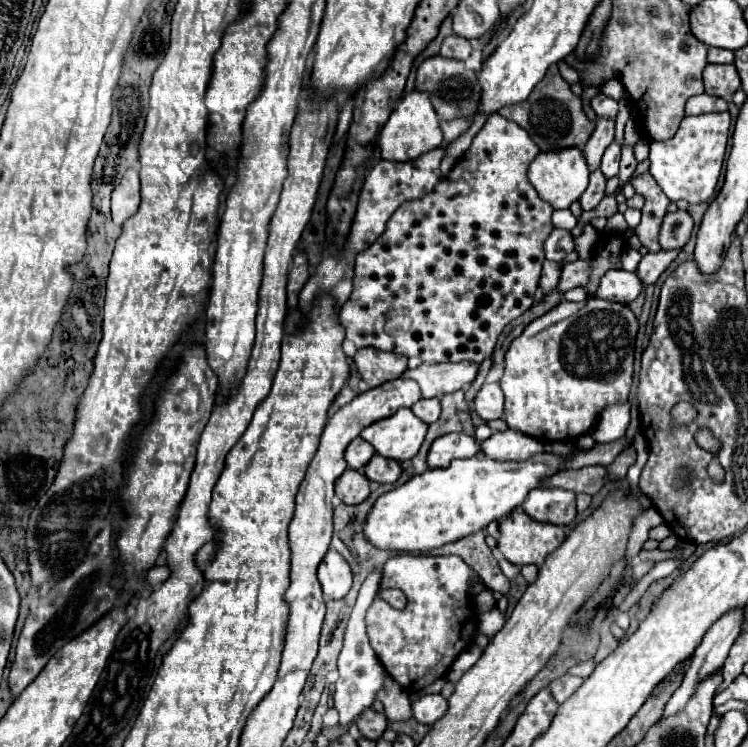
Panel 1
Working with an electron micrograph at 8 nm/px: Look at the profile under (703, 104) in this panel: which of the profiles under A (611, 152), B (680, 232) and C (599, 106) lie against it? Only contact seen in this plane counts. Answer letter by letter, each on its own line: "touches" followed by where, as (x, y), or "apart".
A: apart
B: apart
C: apart

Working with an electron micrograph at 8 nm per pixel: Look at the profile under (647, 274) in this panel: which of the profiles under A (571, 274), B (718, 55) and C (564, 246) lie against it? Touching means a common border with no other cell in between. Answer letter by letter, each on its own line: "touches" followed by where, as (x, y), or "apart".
A: apart
B: apart
C: apart

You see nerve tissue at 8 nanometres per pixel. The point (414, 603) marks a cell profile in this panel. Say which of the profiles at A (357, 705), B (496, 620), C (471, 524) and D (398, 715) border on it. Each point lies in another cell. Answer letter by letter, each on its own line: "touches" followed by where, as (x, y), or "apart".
A: touches (365, 624)
B: touches (477, 620)
C: touches (415, 553)
D: touches (398, 683)

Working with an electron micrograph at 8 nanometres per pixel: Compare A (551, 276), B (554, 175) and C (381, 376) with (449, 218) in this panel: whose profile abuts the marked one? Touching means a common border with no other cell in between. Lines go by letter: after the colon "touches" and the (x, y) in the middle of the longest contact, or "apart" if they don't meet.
A: touches (541, 272)
B: touches (533, 185)
C: touches (385, 350)

